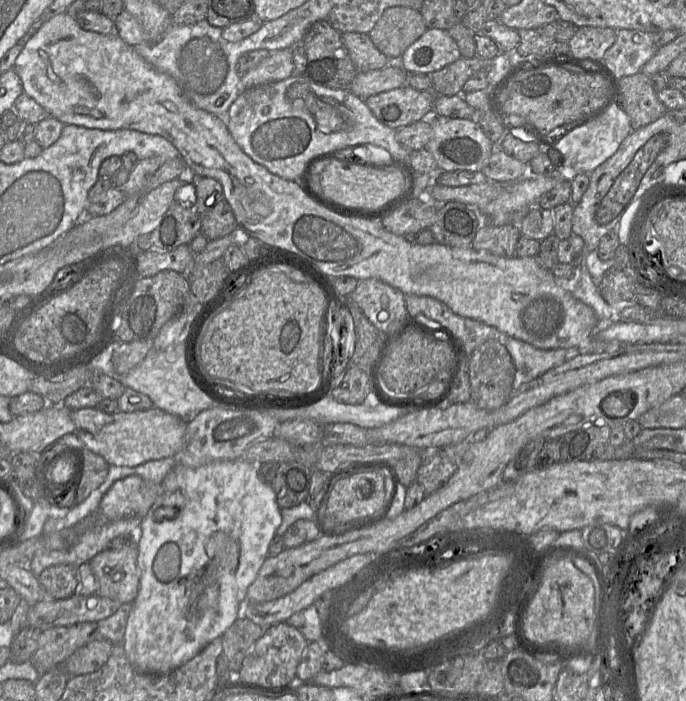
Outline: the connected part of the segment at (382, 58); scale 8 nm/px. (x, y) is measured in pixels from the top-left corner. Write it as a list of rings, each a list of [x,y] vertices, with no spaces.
[[[344,32],[341,38],[358,72],[378,70],[389,64],[389,58],[374,45],[369,34]]]

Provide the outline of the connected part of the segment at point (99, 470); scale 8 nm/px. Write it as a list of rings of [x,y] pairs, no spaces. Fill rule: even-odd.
[[[75,433],[66,434],[56,442],[74,447],[82,460],[82,476],[76,493],[76,504],[79,504],[104,482],[110,465],[103,457],[89,450]]]

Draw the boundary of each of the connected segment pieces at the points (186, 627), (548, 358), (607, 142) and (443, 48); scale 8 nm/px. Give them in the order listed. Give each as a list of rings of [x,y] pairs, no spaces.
[[[245,459],[214,461],[196,468],[178,464],[161,486],[165,493],[181,491],[185,504],[178,510],[160,507],[141,519],[137,545],[139,590],[123,641],[133,668],[154,675],[168,674],[190,661],[242,616],[248,588],[268,558],[268,548],[282,522],[271,485],[263,482],[255,466]]]
[[[505,336],[503,344],[515,366],[514,390],[565,362],[571,353],[575,353],[564,348],[539,349],[511,336]]]
[[[613,104],[590,123],[567,134],[555,146],[565,159],[567,177],[578,173],[590,174],[617,151],[631,131],[630,120],[625,110]]]
[[[428,28],[400,57],[407,73],[430,74],[461,58],[459,48],[447,30]]]

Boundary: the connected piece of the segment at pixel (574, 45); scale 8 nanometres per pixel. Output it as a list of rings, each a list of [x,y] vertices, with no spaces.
[[[578,27],[568,41],[571,56],[581,61],[600,61],[616,40],[617,30],[607,27]]]

